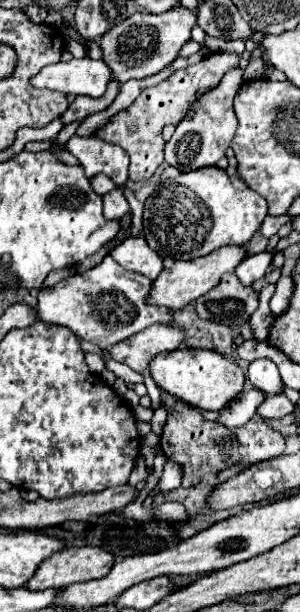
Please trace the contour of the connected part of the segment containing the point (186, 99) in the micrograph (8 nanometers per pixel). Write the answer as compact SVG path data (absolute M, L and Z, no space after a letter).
M210 53L200 63L190 65L186 69L174 71L166 81L144 89L140 97L124 111L116 113L104 127L96 131L96 137L102 141L120 145L130 157L130 179L142 181L150 179L158 165L164 161L164 141L162 129L168 123L180 123L194 103L194 95L198 89L212 89L224 77L224 73L232 71L232 67L240 65L240 55L236 53Z

